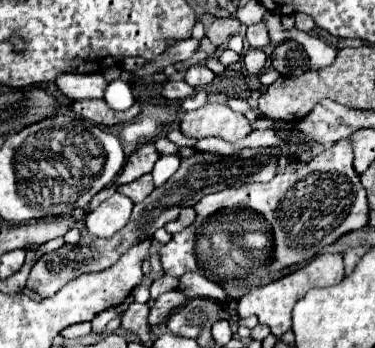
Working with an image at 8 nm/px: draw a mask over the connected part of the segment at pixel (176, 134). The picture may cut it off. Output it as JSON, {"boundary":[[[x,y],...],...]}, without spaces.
{"boundary":[[[170,127],[167,132],[167,138],[179,147],[195,147],[197,141],[193,138],[185,137],[179,129]]]}

